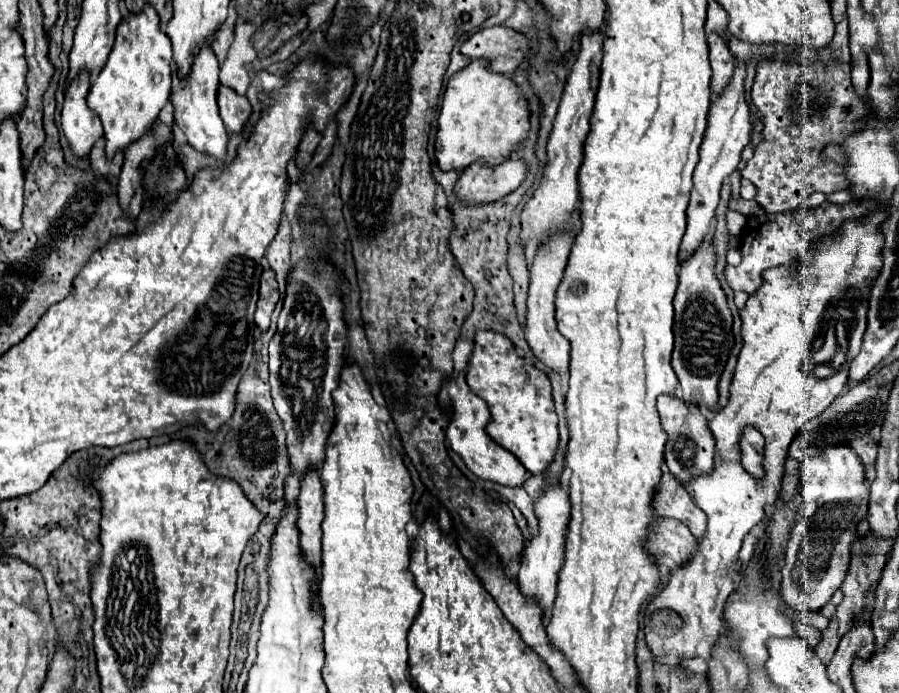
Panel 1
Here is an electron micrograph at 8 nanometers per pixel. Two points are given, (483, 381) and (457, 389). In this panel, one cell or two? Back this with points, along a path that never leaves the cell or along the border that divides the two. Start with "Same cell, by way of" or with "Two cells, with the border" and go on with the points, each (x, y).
Two cells, with the border (465, 372), (465, 380), (469, 390), (479, 396), (479, 398), (482, 398), (489, 407), (490, 422), (487, 424), (485, 432), (490, 437)

